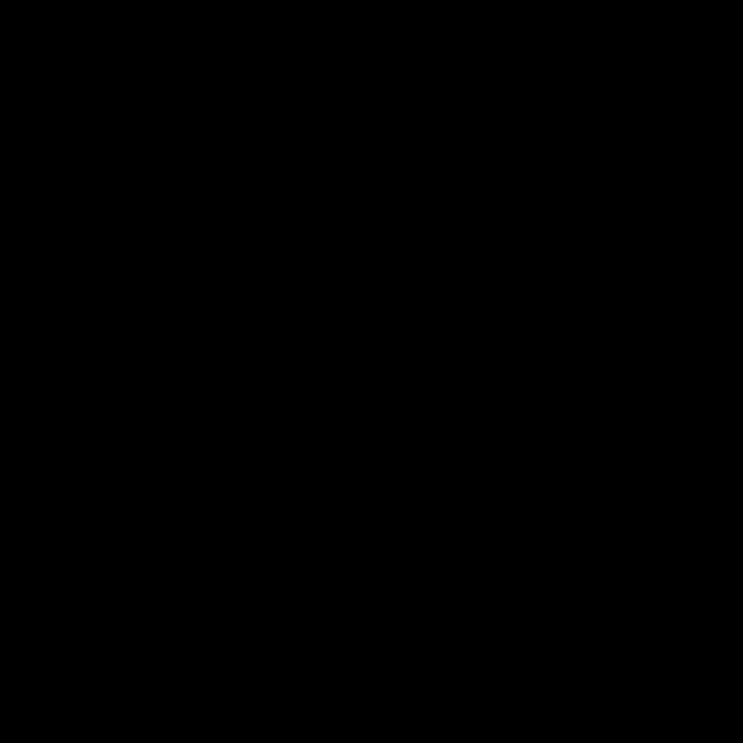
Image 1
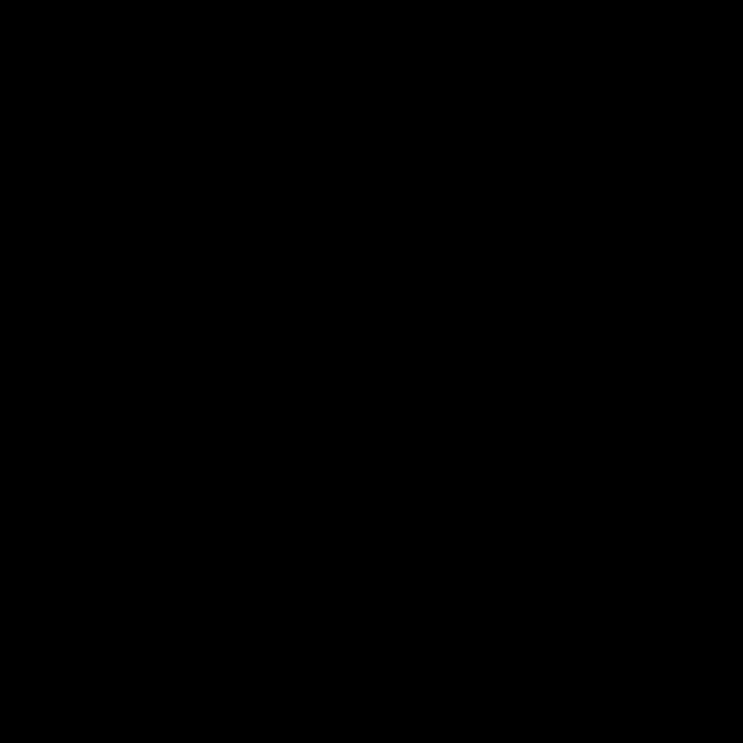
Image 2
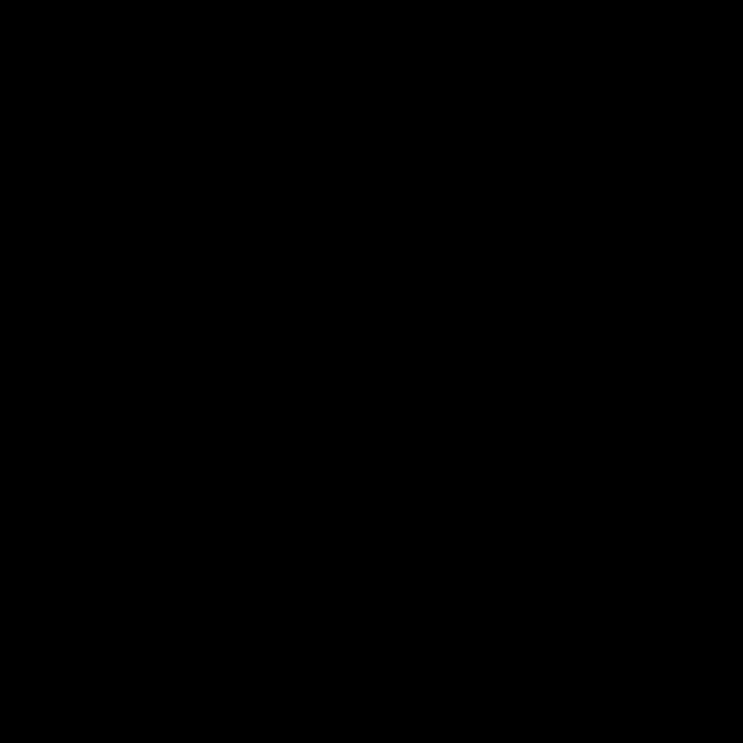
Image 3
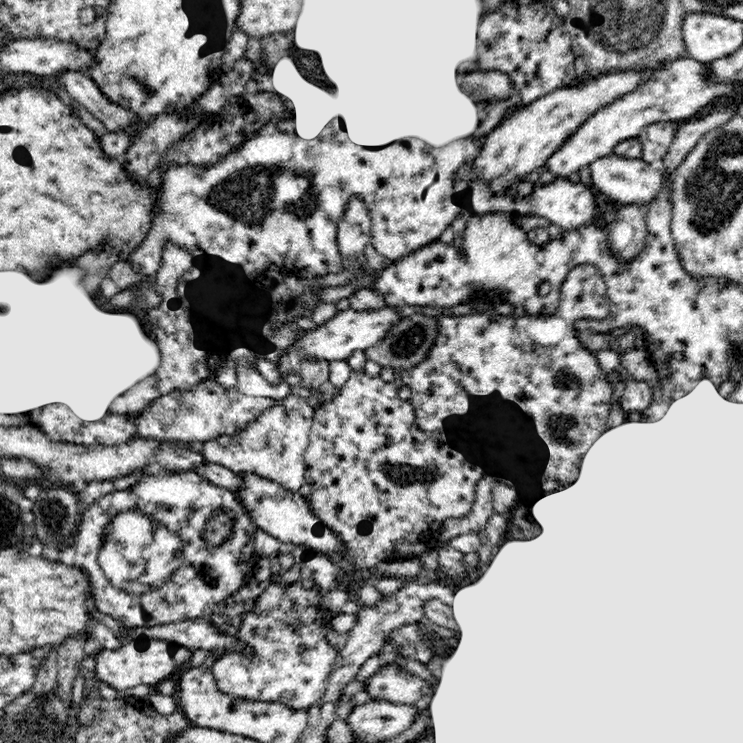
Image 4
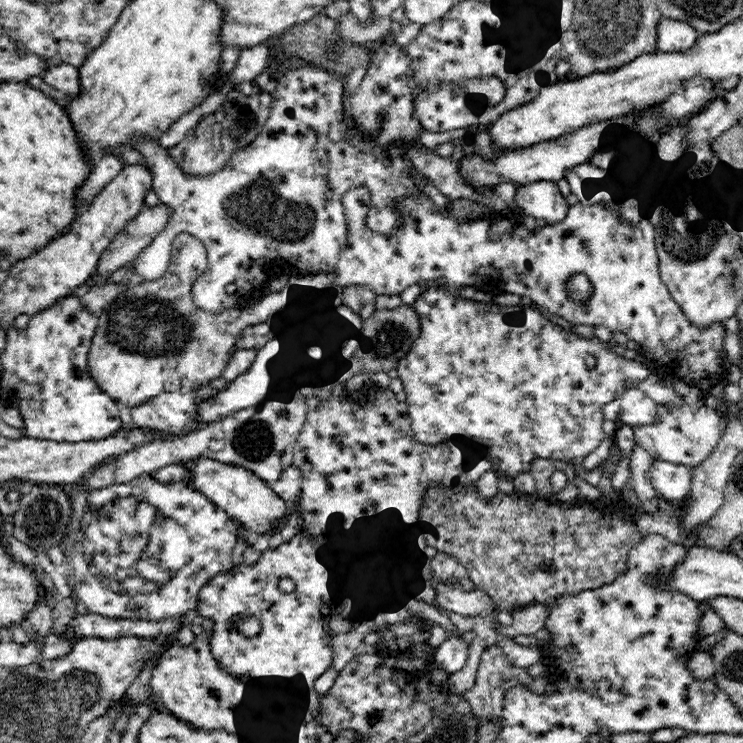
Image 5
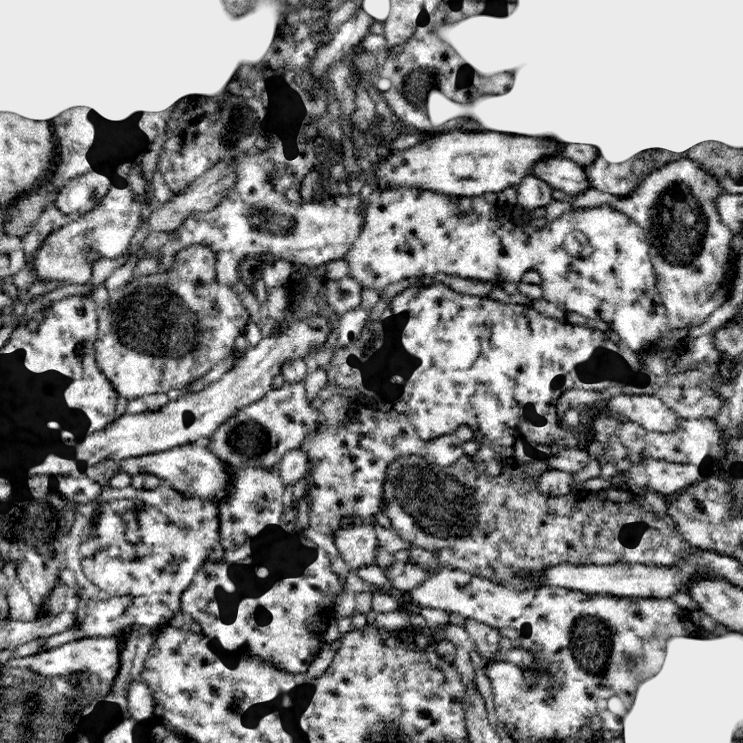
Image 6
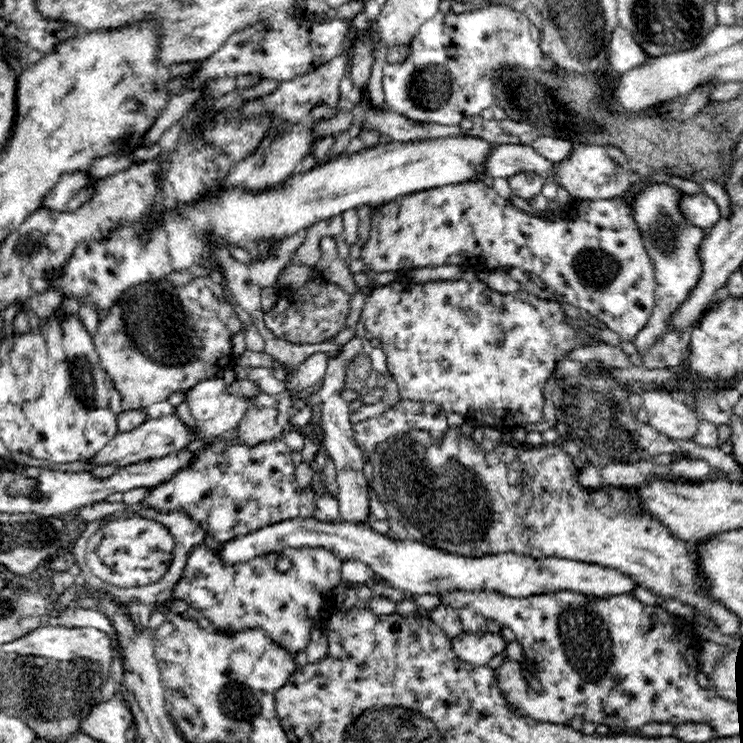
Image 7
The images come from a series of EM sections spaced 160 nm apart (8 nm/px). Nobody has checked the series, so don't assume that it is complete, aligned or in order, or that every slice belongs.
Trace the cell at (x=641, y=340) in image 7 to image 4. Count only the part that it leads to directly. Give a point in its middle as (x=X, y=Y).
(x=719, y=192)

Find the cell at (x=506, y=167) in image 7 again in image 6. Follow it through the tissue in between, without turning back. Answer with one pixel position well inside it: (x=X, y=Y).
(x=561, y=174)

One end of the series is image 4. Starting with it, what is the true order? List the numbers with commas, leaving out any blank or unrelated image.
4, 5, 6, 7

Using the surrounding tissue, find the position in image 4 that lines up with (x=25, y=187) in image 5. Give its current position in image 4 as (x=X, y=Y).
(x=14, y=178)

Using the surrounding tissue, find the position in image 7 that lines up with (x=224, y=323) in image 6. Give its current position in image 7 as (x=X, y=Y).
(x=227, y=339)

